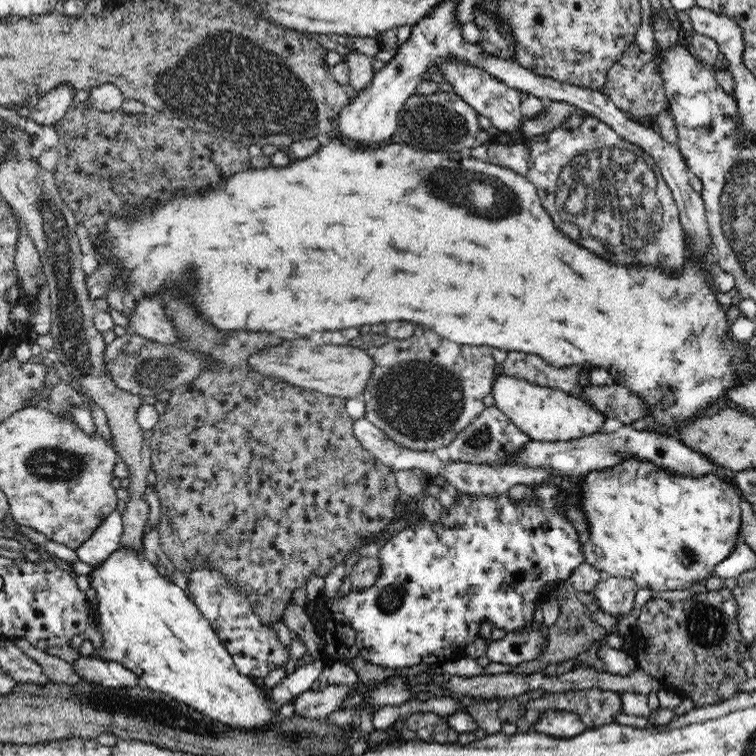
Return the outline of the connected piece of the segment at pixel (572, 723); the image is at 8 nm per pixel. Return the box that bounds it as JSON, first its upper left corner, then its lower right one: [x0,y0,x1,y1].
[533,709,587,739]

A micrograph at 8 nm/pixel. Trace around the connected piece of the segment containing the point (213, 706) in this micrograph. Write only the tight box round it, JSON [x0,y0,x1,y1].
[88,547,278,731]

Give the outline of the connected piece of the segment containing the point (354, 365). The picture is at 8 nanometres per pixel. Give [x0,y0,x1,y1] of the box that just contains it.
[248,336,375,399]

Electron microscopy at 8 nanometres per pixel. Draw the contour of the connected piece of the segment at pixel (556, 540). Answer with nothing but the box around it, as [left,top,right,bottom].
[315,484,584,670]

